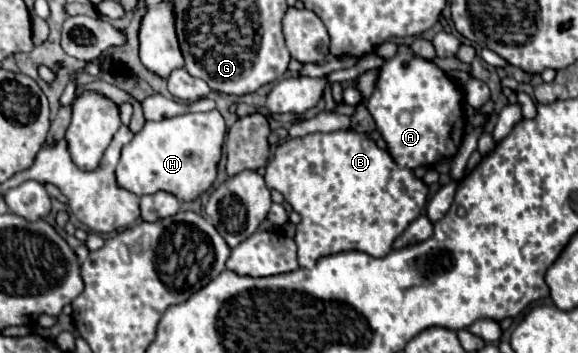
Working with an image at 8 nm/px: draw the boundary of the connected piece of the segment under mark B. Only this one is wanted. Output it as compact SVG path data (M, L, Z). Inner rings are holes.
M352 129L334 131L334 133L310 133L310 135L306 135L306 137L288 139L288 141L284 141L284 143L280 143L280 145L276 147L276 151L274 151L272 161L266 165L264 181L266 181L266 185L268 185L270 189L280 191L280 193L284 195L284 199L292 205L292 209L302 215L302 221L296 225L296 237L294 237L294 239L296 239L296 245L298 245L298 263L300 263L300 267L306 267L306 269L310 269L322 255L330 255L330 253L338 253L338 251L352 251L352 249L358 249L358 251L364 251L364 253L368 253L368 255L372 255L372 257L384 257L384 255L388 255L390 249L392 249L392 243L396 241L396 237L400 237L402 231L410 225L410 221L414 221L414 219L420 215L420 211L422 211L422 207L424 207L424 203L426 203L426 195L428 195L428 185L426 185L422 179L418 179L418 177L414 175L414 169L406 169L406 167L398 165L398 163L390 157L388 151L382 151L382 149L370 139L368 133L358 133L358 131L352 131Z

